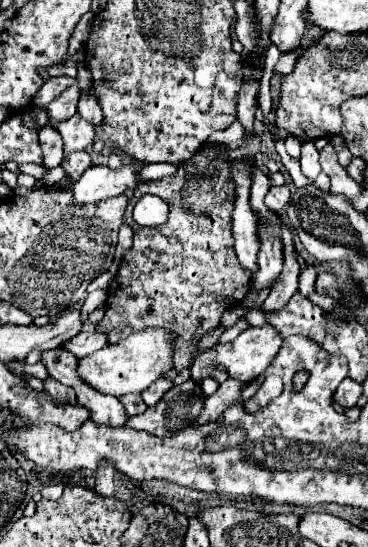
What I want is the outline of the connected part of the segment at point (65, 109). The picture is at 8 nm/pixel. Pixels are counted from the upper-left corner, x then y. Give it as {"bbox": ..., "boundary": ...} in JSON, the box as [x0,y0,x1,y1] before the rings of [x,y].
{"bbox":[48,82,80,126],"boundary":[[[74,82],[68,90],[64,90],[56,100],[52,100],[52,102],[48,104],[48,114],[50,114],[52,126],[56,126],[56,124],[62,122],[62,120],[68,120],[68,118],[76,112],[78,98],[80,98],[80,88],[78,88],[78,84]]]}

